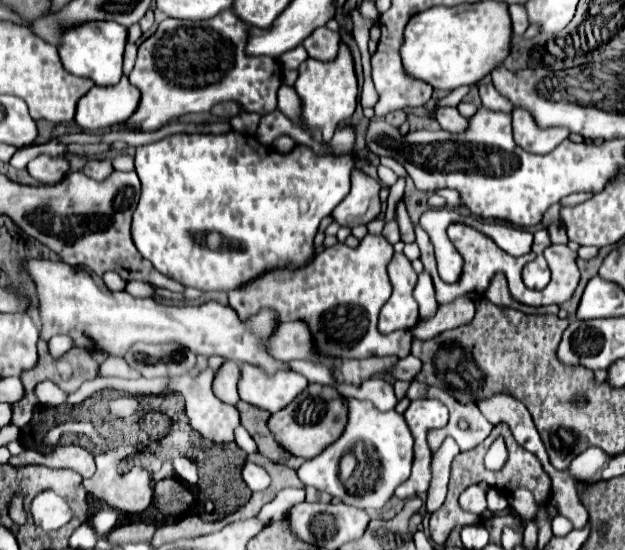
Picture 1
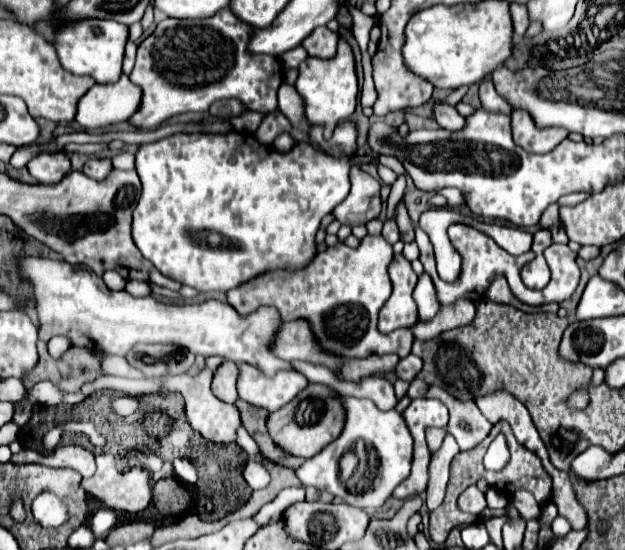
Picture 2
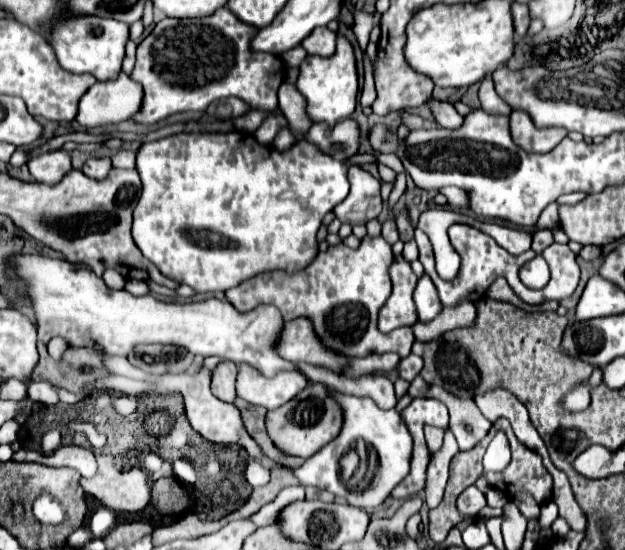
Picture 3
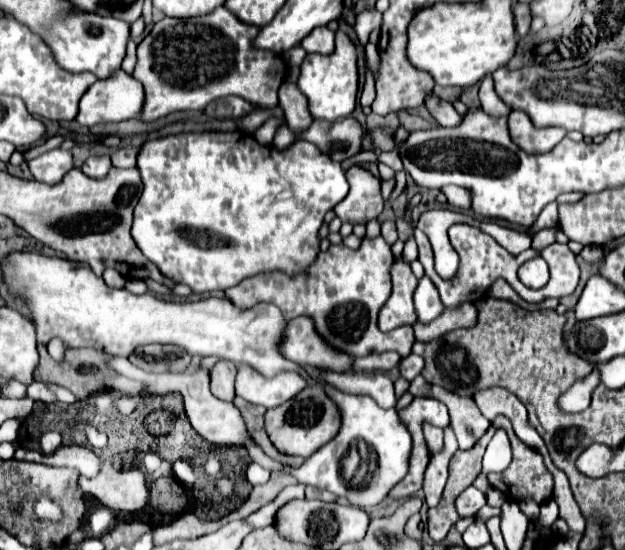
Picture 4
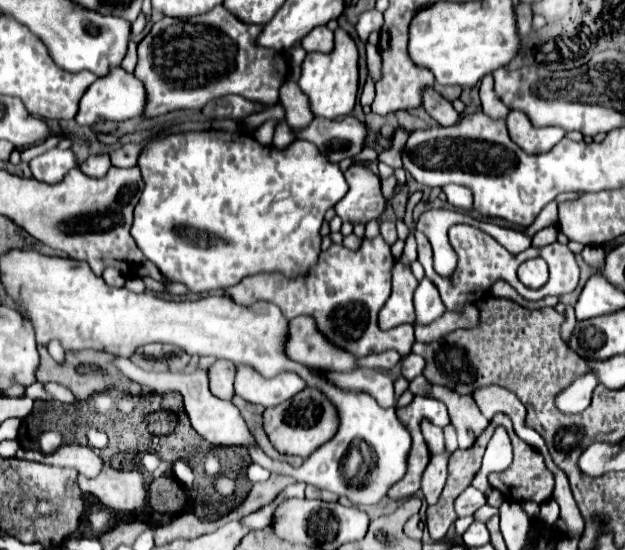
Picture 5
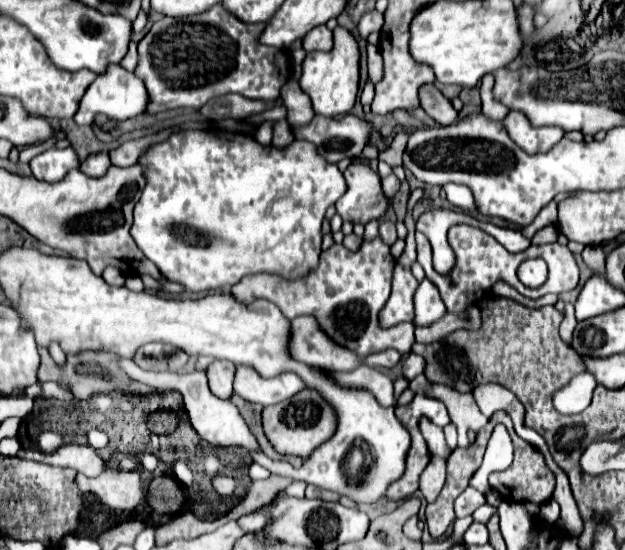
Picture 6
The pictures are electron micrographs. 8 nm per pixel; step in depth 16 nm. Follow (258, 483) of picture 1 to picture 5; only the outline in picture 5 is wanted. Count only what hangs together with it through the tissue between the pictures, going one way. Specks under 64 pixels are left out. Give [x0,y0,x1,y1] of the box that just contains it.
[247,462,270,482]

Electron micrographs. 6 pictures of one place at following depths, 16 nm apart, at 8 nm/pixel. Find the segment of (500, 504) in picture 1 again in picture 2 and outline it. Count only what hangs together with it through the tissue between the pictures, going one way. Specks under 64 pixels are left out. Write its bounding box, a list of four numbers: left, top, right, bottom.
[486,488,508,508]

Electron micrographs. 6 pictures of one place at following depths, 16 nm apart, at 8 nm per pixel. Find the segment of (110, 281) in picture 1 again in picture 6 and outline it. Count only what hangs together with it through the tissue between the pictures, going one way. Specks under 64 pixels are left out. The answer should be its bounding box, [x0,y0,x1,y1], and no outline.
[102,268,126,286]

